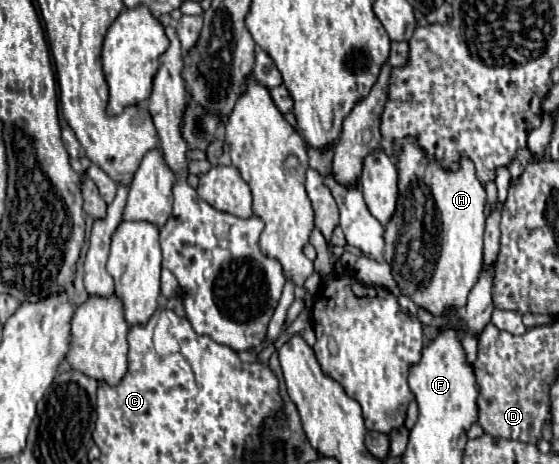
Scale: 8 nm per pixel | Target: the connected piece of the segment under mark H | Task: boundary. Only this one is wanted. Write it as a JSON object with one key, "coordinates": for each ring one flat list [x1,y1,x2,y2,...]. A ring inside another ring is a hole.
{"coordinates":[[402,140,398,152,398,206,386,226,386,262,404,296,434,316,462,310,482,270,482,236,486,192,474,174,474,164,462,160,458,172,446,172,428,160,412,140]]}

